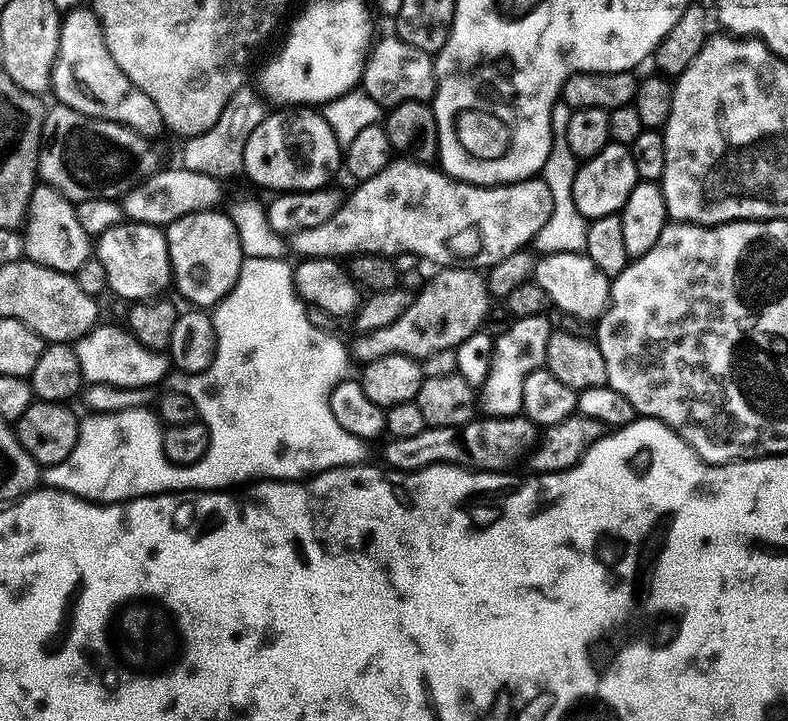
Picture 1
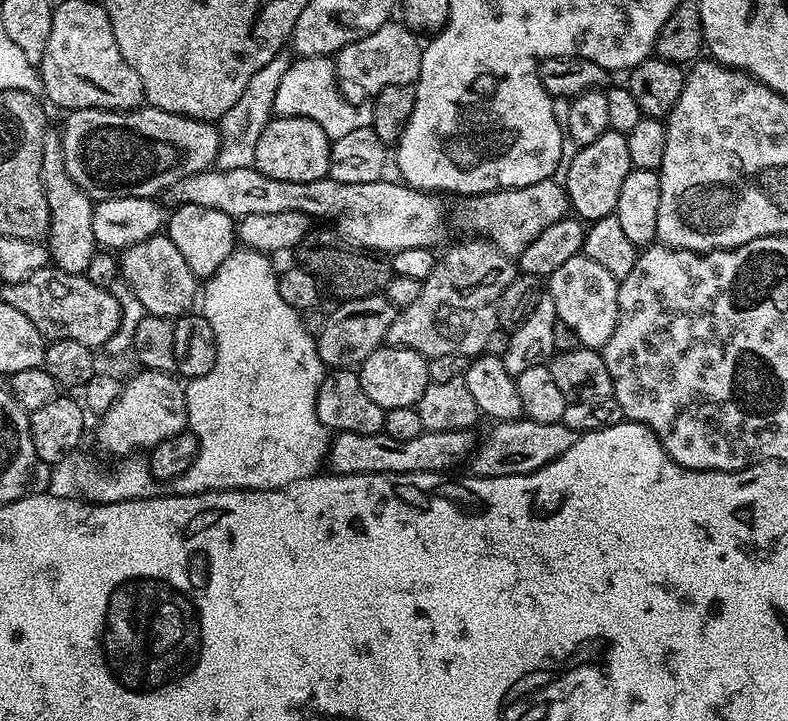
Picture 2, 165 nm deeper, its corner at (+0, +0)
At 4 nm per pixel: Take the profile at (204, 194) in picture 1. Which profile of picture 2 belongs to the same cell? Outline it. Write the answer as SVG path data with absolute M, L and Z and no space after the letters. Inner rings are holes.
M253 166L242 170L199 172L196 176L182 178L182 182L168 189L166 196L176 206L210 206L210 210L222 210L222 214L233 218L250 214L279 214L282 210L298 210L309 218L325 216L336 223L337 230L345 236L343 239L349 245L377 254L410 250L410 246L439 249L439 244L448 236L444 204L440 201L443 199L393 180L338 182L325 178L314 182L282 182L282 178L270 178Z

